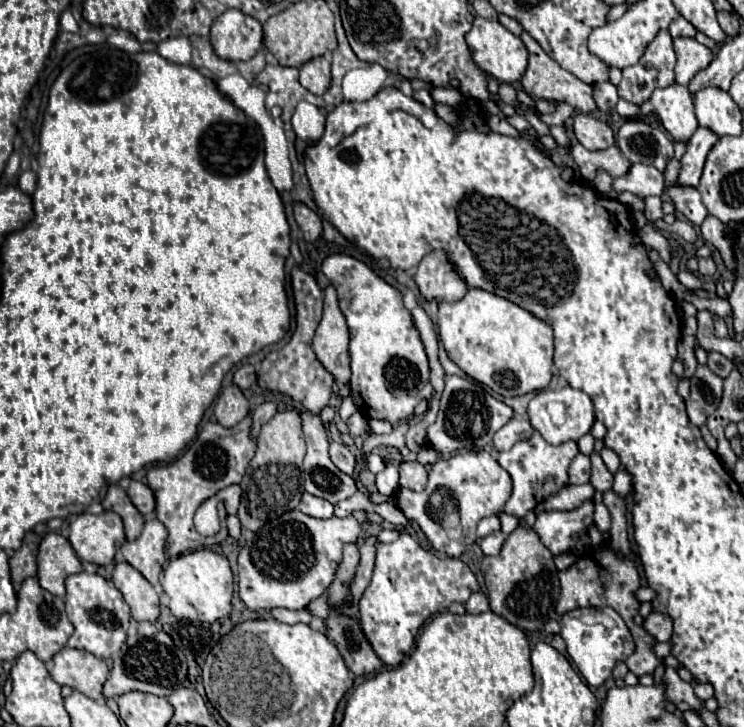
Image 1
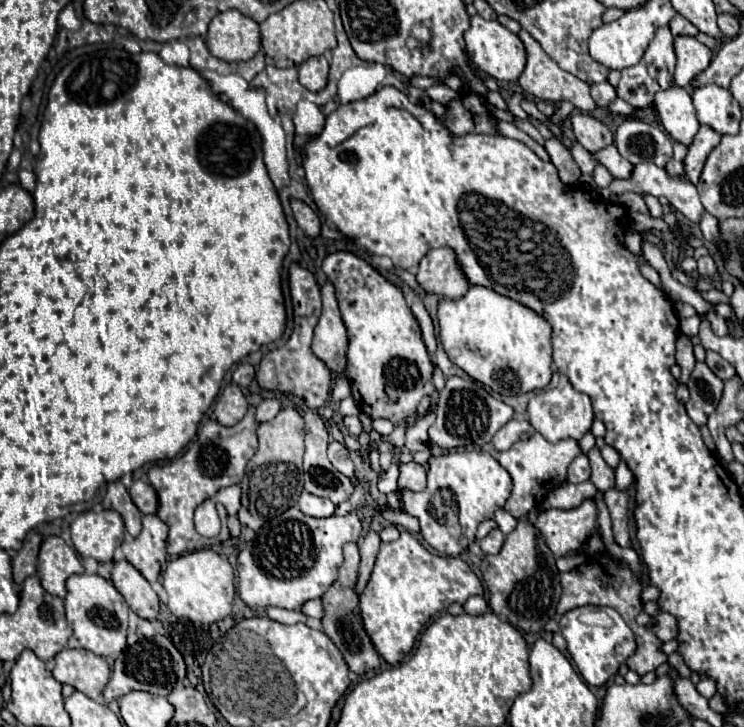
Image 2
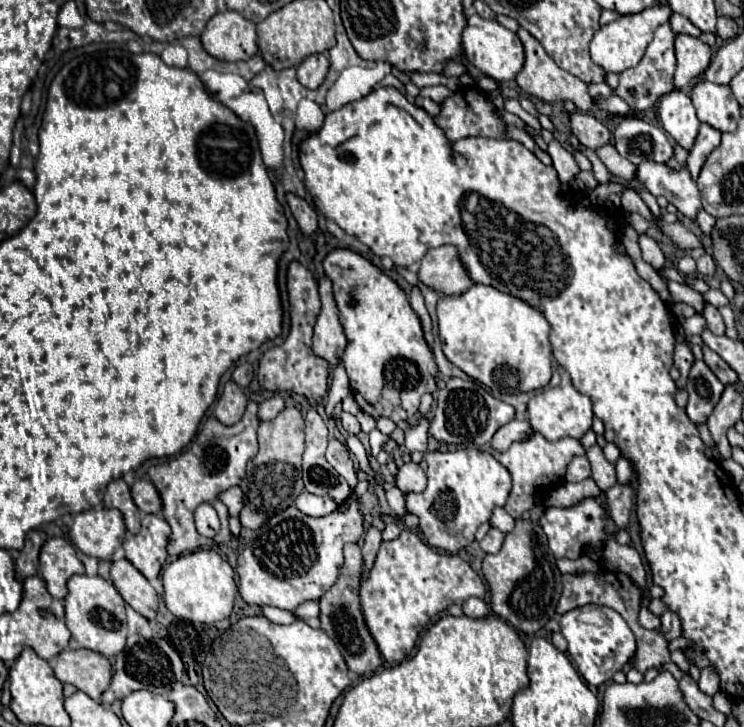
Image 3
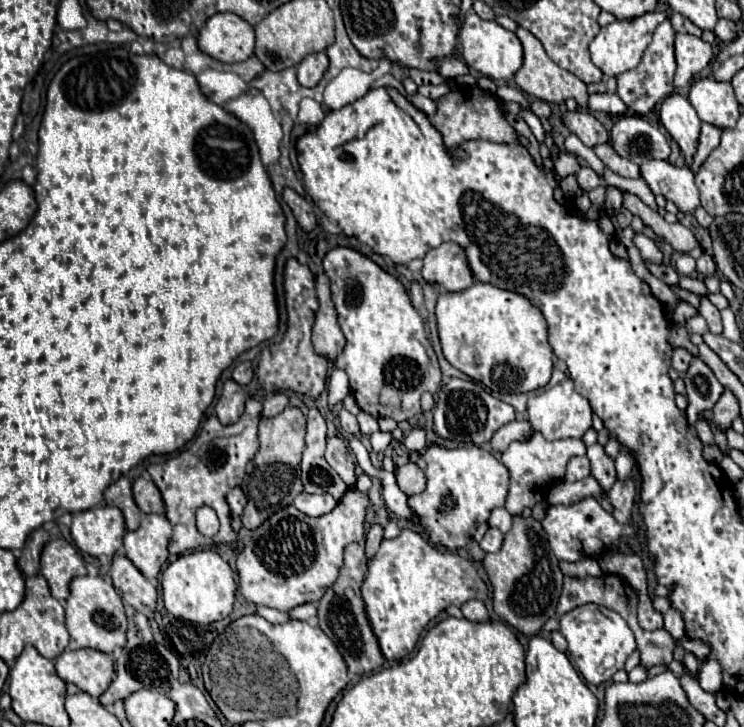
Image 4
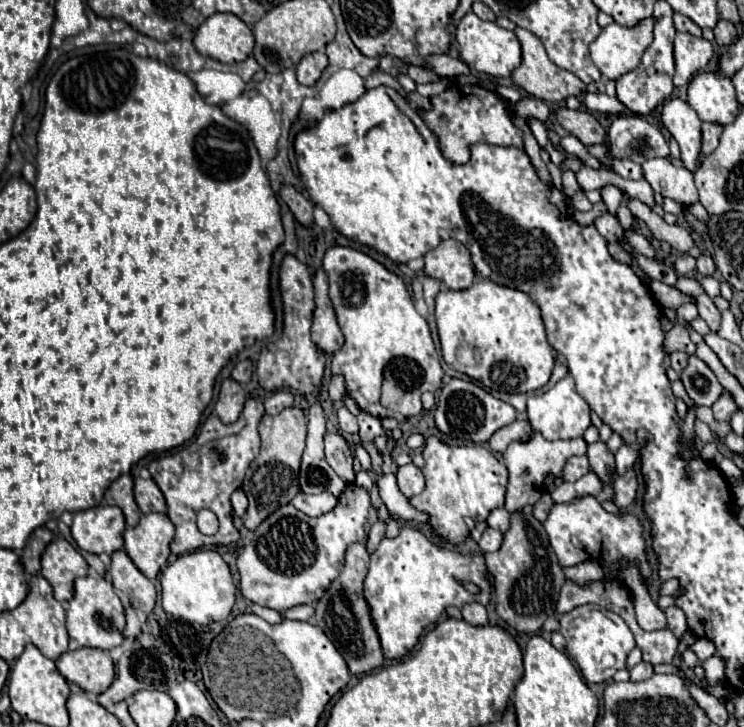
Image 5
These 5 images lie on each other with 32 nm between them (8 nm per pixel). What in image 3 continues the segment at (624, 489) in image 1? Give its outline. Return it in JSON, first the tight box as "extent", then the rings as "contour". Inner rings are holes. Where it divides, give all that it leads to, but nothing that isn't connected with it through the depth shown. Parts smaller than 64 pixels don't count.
{"extent":[616,456,632,482],"contour":[[[620,456],[616,460],[616,474],[618,474],[618,482],[628,482],[632,478],[632,462],[626,456]]]}

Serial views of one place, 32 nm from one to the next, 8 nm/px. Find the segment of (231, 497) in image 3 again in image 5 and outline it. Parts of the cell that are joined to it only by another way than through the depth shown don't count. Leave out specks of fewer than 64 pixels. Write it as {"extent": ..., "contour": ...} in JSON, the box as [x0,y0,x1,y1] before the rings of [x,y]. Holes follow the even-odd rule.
{"extent":[232,489,248,516],"contour":[[[242,489],[234,491],[232,494],[232,506],[234,506],[234,514],[236,516],[244,516],[246,514],[246,508],[248,508],[248,500],[246,500],[246,494]]]}

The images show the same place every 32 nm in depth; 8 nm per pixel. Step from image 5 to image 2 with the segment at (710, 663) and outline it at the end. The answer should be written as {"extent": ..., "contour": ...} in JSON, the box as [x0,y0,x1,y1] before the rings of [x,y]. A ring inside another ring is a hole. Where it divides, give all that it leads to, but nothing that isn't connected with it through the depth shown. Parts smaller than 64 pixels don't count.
{"extent":[696,676,716,698],"contour":[[[702,676],[702,678],[700,678],[700,682],[696,684],[696,688],[698,688],[698,692],[700,692],[702,696],[712,698],[712,696],[716,694],[716,680],[714,680],[714,678],[710,678],[710,676]]]}

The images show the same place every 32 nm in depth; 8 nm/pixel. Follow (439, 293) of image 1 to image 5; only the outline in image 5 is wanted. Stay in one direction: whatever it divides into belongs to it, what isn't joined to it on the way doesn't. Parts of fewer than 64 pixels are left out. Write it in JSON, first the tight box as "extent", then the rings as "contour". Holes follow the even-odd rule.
{"extent":[424,238,478,290],"contour":[[[454,238],[442,240],[438,248],[424,256],[424,272],[440,278],[452,290],[470,288],[478,276],[468,248]]]}

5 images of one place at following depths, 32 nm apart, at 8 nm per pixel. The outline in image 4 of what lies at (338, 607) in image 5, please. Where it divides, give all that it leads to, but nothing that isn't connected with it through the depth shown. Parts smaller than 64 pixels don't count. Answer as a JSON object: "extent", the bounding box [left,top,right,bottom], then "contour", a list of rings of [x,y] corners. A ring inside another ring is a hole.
{"extent":[318,544,384,676],"contour":[[[348,544],[344,550],[344,566],[340,570],[338,580],[326,590],[326,594],[318,602],[318,626],[336,644],[336,648],[340,650],[340,654],[348,664],[348,670],[358,676],[370,674],[384,664],[384,656],[380,652],[378,640],[372,632],[370,620],[364,610],[364,600],[360,596],[360,586],[364,582],[366,570],[368,570],[368,558],[364,554],[364,546]]]}

